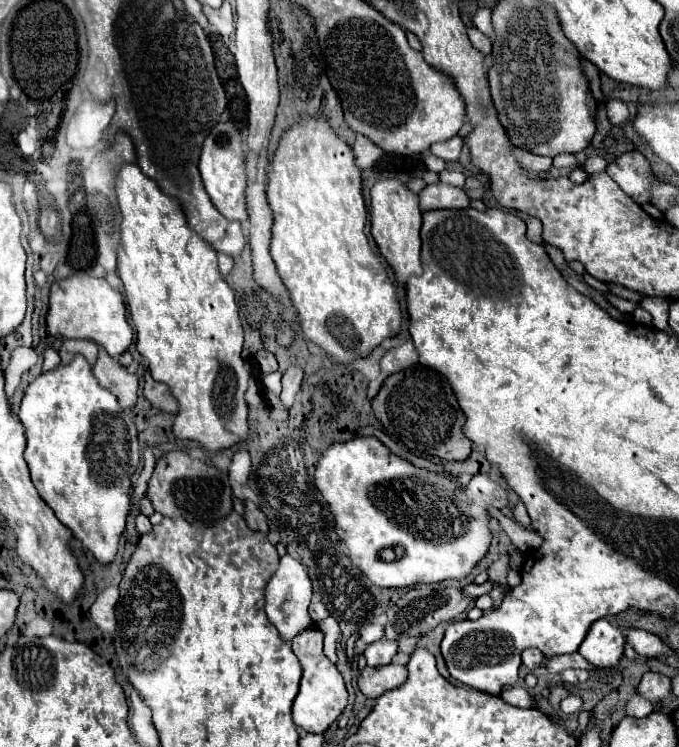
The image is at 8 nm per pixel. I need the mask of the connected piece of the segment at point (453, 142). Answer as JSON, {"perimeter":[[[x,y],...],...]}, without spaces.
{"perimeter":[[[453,137],[449,141],[431,145],[431,153],[435,157],[441,157],[443,161],[457,161],[459,155],[461,155],[461,149],[463,149],[463,139],[461,137]]]}

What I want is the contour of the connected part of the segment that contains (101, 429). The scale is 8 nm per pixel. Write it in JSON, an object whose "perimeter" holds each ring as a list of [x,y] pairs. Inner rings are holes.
{"perimeter":[[[75,355],[69,365],[57,365],[55,369],[41,373],[25,389],[19,419],[25,425],[25,461],[35,489],[55,511],[57,519],[73,531],[75,539],[79,539],[99,563],[111,563],[117,553],[117,541],[125,531],[131,475],[137,471],[141,457],[135,423],[125,415],[125,409],[119,405],[117,397],[95,381],[93,369],[83,355]]]}

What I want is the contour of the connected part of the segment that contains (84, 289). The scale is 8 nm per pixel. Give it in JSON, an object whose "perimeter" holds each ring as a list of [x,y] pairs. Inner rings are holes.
{"perimeter":[[[89,275],[67,277],[51,285],[47,333],[69,339],[93,339],[95,343],[103,345],[111,357],[119,357],[133,341],[133,329],[127,323],[127,311],[121,293],[115,291],[105,279]]]}

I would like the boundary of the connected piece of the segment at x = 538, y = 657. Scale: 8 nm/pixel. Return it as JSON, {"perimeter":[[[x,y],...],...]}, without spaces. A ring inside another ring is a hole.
{"perimeter":[[[531,647],[531,649],[525,649],[525,651],[523,651],[521,659],[523,659],[523,665],[525,665],[529,671],[533,671],[533,669],[537,669],[537,667],[543,663],[545,657],[543,657],[543,653],[541,653],[539,649]]]}

